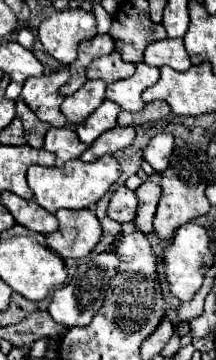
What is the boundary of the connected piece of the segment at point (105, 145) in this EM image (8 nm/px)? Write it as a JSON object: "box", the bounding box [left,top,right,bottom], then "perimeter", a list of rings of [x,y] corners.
{"box":[82,126,134,162],"perimeter":[[[116,126],[108,132],[104,132],[100,138],[96,138],[88,150],[82,154],[84,162],[94,162],[104,154],[114,154],[118,150],[124,150],[126,146],[130,146],[134,140],[134,126]]]}

